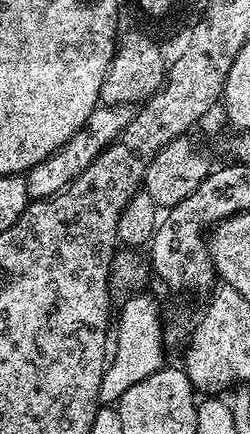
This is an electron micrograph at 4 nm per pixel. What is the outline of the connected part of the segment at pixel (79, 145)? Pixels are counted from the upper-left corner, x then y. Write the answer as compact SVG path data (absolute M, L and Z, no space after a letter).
M102 104L96 106L89 120L85 120L82 128L69 141L61 148L57 148L57 152L41 160L41 164L27 171L25 177L28 199L52 198L54 194L62 194L66 186L73 184L73 180L77 180L77 176L81 176L81 172L85 172L85 168L89 168L93 160L97 160L97 156L101 156L106 146L113 144L113 140L117 140L119 133L127 127L127 121L130 120L132 113L131 106L104 106Z

